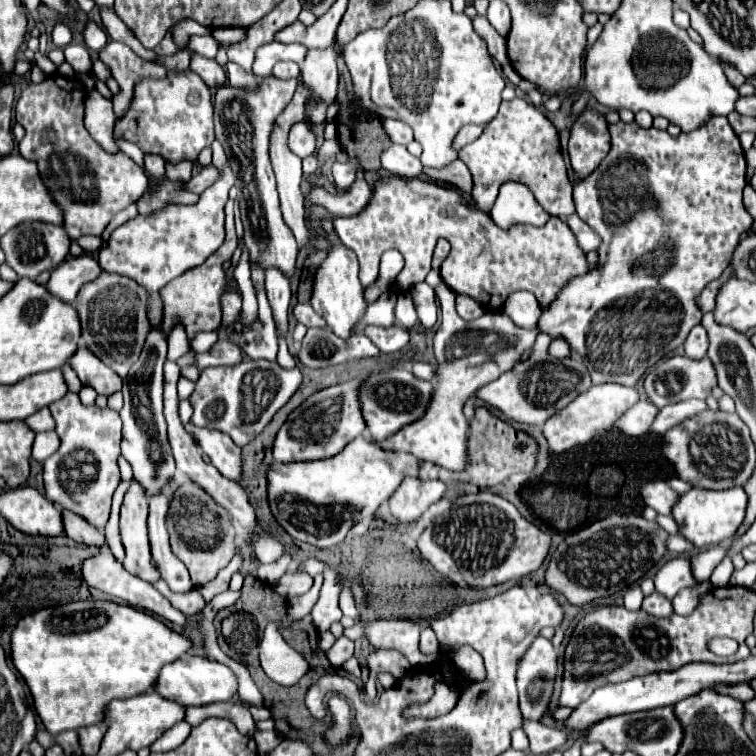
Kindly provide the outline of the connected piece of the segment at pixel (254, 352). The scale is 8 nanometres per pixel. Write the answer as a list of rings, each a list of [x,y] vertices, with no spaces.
[[[258,263],[251,265],[251,280],[256,290],[258,301],[258,321],[262,328],[248,328],[243,331],[239,338],[239,348],[245,352],[245,356],[257,360],[257,358],[265,358],[265,360],[275,360],[277,358],[277,334],[276,327],[272,317],[272,310],[269,305],[265,284],[264,271],[258,267]]]

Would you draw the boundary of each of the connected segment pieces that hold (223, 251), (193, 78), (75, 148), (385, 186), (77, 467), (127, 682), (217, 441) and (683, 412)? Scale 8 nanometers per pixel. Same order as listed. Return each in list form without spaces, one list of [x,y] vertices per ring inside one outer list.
[[[229,199],[225,205],[225,242],[221,244],[221,248],[209,256],[209,260],[205,260],[205,264],[197,266],[197,268],[189,268],[189,272],[183,272],[181,276],[177,276],[177,280],[171,280],[169,284],[163,288],[161,298],[163,298],[163,306],[165,306],[165,318],[167,318],[167,328],[171,326],[171,322],[175,318],[183,320],[185,330],[189,334],[189,338],[199,332],[199,330],[217,330],[221,326],[223,320],[223,310],[221,310],[221,296],[227,290],[227,272],[223,268],[223,262],[233,258],[233,252],[237,250],[237,236],[235,230],[234,217],[234,201]]]
[[[167,70],[165,78],[141,76],[133,88],[133,100],[129,108],[115,120],[113,138],[125,138],[127,142],[139,146],[143,154],[159,154],[171,164],[179,164],[183,160],[195,162],[199,152],[205,146],[211,146],[215,140],[211,92],[191,70]]]
[[[51,74],[41,84],[29,84],[15,106],[15,120],[25,128],[19,154],[37,162],[41,180],[65,216],[63,228],[71,240],[85,234],[99,236],[113,216],[137,202],[149,186],[143,170],[129,156],[107,154],[89,136],[83,126],[83,102],[85,90],[79,80]]]
[[[383,176],[375,182],[373,194],[371,194],[371,200],[369,200],[367,208],[363,208],[357,216],[349,216],[349,218],[333,216],[333,226],[335,226],[335,232],[341,238],[341,242],[347,248],[351,248],[359,258],[359,266],[361,266],[359,268],[359,280],[361,280],[363,288],[369,288],[379,278],[379,258],[381,258],[381,254],[385,250],[397,248],[405,258],[405,268],[395,278],[395,284],[391,284],[391,290],[401,292],[401,294],[409,292],[415,284],[423,282],[425,276],[429,274],[437,238],[449,240],[451,252],[449,252],[449,256],[443,261],[440,268],[443,282],[453,292],[471,296],[473,300],[483,304],[487,310],[499,310],[503,306],[505,298],[515,290],[533,292],[539,300],[539,304],[543,308],[547,308],[549,302],[555,298],[555,294],[559,292],[559,288],[569,278],[585,274],[589,270],[587,262],[585,262],[585,252],[581,252],[581,248],[577,248],[575,238],[573,238],[569,226],[563,220],[553,216],[541,228],[537,228],[537,226],[513,226],[509,230],[501,230],[501,228],[497,228],[497,224],[493,224],[489,214],[479,210],[475,204],[469,206],[465,202],[463,194],[459,194],[459,190],[449,188],[449,186],[441,186],[439,182],[433,182],[433,180]]]
[[[67,392],[61,400],[53,402],[49,406],[51,416],[57,422],[57,436],[61,440],[59,450],[49,456],[43,462],[43,480],[45,480],[45,492],[47,498],[51,502],[57,502],[61,508],[67,508],[75,514],[79,514],[81,518],[85,518],[89,524],[103,528],[109,520],[109,512],[111,512],[111,496],[119,484],[119,466],[117,460],[121,456],[119,450],[119,442],[121,442],[121,418],[115,410],[107,408],[99,408],[99,406],[83,406],[79,396],[75,392]]]
[[[83,600],[41,608],[21,618],[11,630],[11,662],[29,686],[37,716],[53,736],[101,722],[103,710],[111,700],[137,696],[153,686],[161,666],[177,660],[189,646],[191,642],[183,634],[169,630],[151,614],[115,602]]]
[[[191,422],[185,426],[185,430],[191,434],[195,444],[201,448],[203,454],[211,458],[211,464],[229,480],[239,480],[241,476],[241,448],[233,444],[233,440],[217,432],[213,428],[197,428]]]
[[[683,400],[677,404],[669,404],[665,408],[661,408],[651,424],[651,432],[655,434],[665,434],[669,428],[681,424],[685,418],[703,412],[707,408],[707,404],[703,400]]]

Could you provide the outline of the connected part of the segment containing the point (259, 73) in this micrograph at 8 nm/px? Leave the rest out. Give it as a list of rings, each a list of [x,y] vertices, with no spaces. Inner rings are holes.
[[[269,42],[263,44],[257,52],[255,52],[255,60],[253,60],[253,74],[257,78],[265,78],[267,74],[271,74],[273,66],[281,60],[293,60],[293,62],[301,62],[303,56],[307,54],[307,48],[299,46],[299,44],[279,44],[279,42]]]

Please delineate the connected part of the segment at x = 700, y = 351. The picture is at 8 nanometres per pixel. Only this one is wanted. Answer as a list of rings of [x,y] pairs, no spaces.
[[[695,326],[685,340],[685,356],[689,356],[691,360],[701,360],[707,354],[707,346],[707,332],[703,330],[703,326]]]

